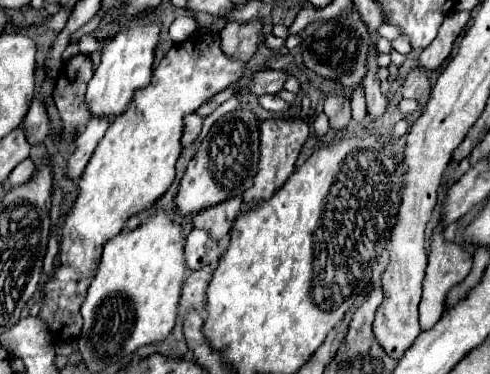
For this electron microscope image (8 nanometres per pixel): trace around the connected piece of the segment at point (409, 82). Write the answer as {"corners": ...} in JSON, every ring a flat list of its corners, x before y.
{"corners":[[417,68,417,70,411,70,405,78,405,84,403,84,403,96,405,98,417,98,419,100,419,110,425,108,425,102,429,98,429,80,427,80,427,74,425,70]]}

